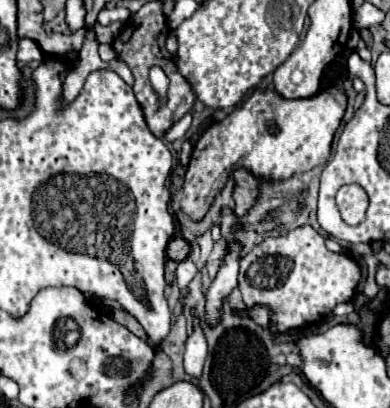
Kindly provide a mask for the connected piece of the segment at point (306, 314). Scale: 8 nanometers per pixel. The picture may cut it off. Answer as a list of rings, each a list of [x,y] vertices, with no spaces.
[[[298,226],[290,230],[288,234],[266,238],[262,244],[258,244],[248,256],[240,260],[240,274],[238,274],[238,288],[242,292],[242,300],[248,308],[254,308],[256,304],[264,304],[270,308],[270,326],[268,330],[272,334],[284,334],[288,330],[298,330],[312,326],[314,322],[320,322],[324,316],[328,316],[336,304],[352,300],[356,294],[360,282],[360,266],[356,260],[352,260],[348,254],[330,252],[324,246],[324,238],[312,228],[312,226]]]

